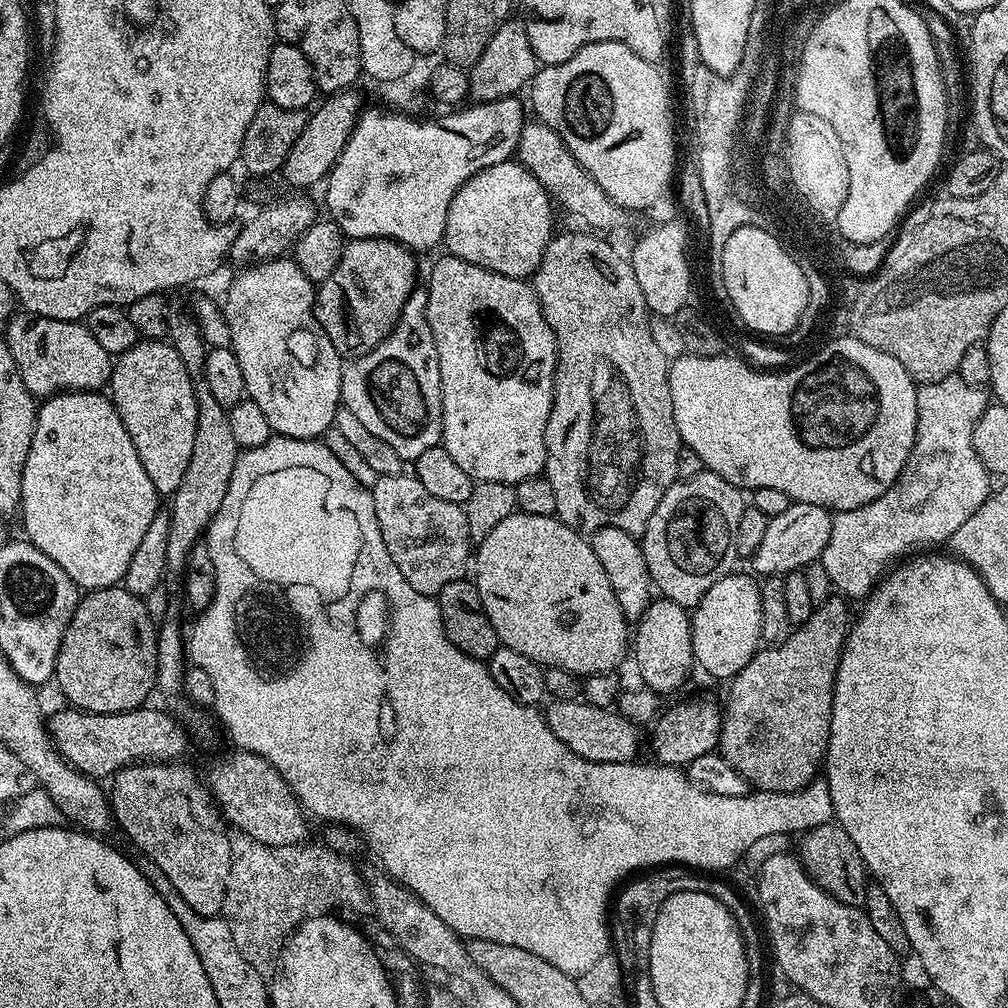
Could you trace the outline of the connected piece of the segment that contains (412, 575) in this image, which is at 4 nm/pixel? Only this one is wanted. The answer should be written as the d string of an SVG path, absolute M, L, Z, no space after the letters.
M415 474L399 476L377 476L376 485L371 488L374 498L374 514L378 518L378 526L382 530L382 542L386 542L386 550L402 570L402 578L418 590L418 594L426 594L433 598L439 597L440 592L450 582L461 579L465 575L464 567L470 564L470 541L466 514L461 505L454 502L442 502L442 498L434 498L426 490L422 490L422 482L418 482Z

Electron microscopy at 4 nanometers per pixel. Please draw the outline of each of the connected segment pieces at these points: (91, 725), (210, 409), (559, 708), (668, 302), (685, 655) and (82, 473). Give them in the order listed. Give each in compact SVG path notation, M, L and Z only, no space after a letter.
M68 706L65 707L66 710L60 710L52 716L50 714L46 725L54 747L72 767L87 777L111 777L131 763L169 763L183 757L181 755L185 752L189 740L185 727L164 711L148 707L141 706L134 711L119 712L116 715L98 715Z
M174 298L168 300L168 335L167 343L178 350L178 358L182 358L182 366L186 366L186 374L195 382L196 405L198 406L198 422L194 434L194 451L190 454L190 462L186 465L186 474L182 474L182 483L170 497L172 508L168 512L170 522L170 538L166 538L166 572L169 577L183 577L188 566L188 555L194 544L201 541L212 524L212 520L222 510L222 501L226 499L226 490L230 490L230 478L234 474L236 460L241 454L238 442L234 442L230 431L228 409L224 408L210 394L210 386L206 386L204 367L208 343L202 338L202 330L198 326L189 305Z
M552 700L549 708L543 709L546 722L554 736L562 741L574 754L590 762L631 764L640 752L638 724L616 710L605 710L587 702L576 700Z
M660 224L650 229L630 251L634 278L638 278L642 298L653 317L658 318L662 312L676 311L681 300L684 300L688 275L692 272L692 264L684 264L684 258L689 254L688 232L680 224Z
M663 598L653 599L652 605L634 624L634 639L631 651L636 652L636 668L644 679L643 687L651 692L676 692L688 680L696 659L692 645L692 618L689 609L678 606L678 602Z
M103 391L94 392L60 392L56 396L47 397L39 405L34 426L34 442L30 442L30 454L26 458L26 466L22 474L22 494L20 495L19 515L24 515L24 532L29 544L33 544L42 554L46 554L76 583L81 590L111 588L119 585L126 574L126 566L130 566L130 558L134 558L134 550L138 550L138 542L146 535L150 522L154 522L158 511L158 493L154 482L150 482L146 470L142 466L142 458L138 458L138 450L134 450L134 442L130 442L130 434L126 434L126 426L122 426L122 418L118 418L118 410L111 399Z

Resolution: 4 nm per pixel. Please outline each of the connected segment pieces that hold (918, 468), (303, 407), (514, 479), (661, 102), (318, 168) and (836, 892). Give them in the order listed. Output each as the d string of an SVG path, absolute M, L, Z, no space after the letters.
M953 374L938 382L920 384L916 389L916 397L916 441L902 474L894 486L882 494L882 498L874 498L874 502L858 506L858 510L846 510L833 515L830 542L826 542L826 550L822 550L818 561L832 579L833 589L852 602L860 602L867 597L885 569L893 563L891 560L903 548L924 543L943 545L952 537L954 530L958 530L958 526L962 526L962 522L966 522L966 518L970 518L970 514L974 514L974 510L978 510L978 506L982 506L982 502L986 502L986 498L994 491L994 480L988 467L981 462L978 454L974 454L974 426L978 426L978 418L982 418L988 408L989 393L984 388L962 382L960 376Z
M275 258L253 262L239 269L228 293L222 300L226 326L230 326L230 347L242 366L247 399L258 402L266 422L277 436L299 440L323 437L327 428L336 423L336 409L341 407L340 383L344 377L342 358L334 350L334 342L316 321L314 284L292 258Z
M451 254L444 257L432 268L426 281L428 297L426 298L426 318L430 322L430 334L434 334L434 346L438 350L438 370L442 386L442 447L448 451L450 458L470 474L473 481L493 480L503 484L515 485L531 476L543 473L546 462L546 422L552 409L552 377L556 375L556 339L554 330L546 322L540 309L540 299L536 296L531 283L527 279L515 280L513 276L503 276L494 270L486 270L482 266L474 266L474 262L466 262Z
M598 42L597 44L587 44L582 50L578 50L578 54L574 54L574 58L570 58L561 64L543 65L533 76L530 85L530 93L532 92L532 108L536 111L535 119L539 123L550 126L550 130L554 130L558 134L558 138L562 138L562 142L566 142L566 146L570 150L570 154L574 154L574 158L582 167L590 174L590 178L594 178L594 182L598 182L598 186L602 186L602 190L606 190L606 194L618 207L631 210L631 208L648 208L651 204L659 205L661 198L658 193L662 188L670 188L674 177L670 175L669 168L672 165L672 145L671 136L668 133L667 118L667 97L665 95L664 84L661 84L660 76L649 68L648 64L644 64L642 60L632 55L630 46L619 44L618 42Z
M356 90L334 92L324 98L324 101L322 100L319 101L320 109L309 115L298 142L294 142L284 163L282 177L284 176L285 182L292 187L289 189L308 190L304 188L312 188L316 183L319 185L327 177L328 173L332 171L332 167L336 165L336 159L342 154L342 150L354 130L356 119L359 118L362 111L360 96Z
M835 822L823 824L817 828L810 828L803 833L798 849L801 864L812 876L812 880L822 890L826 890L838 902L846 906L854 906L863 909L866 902L866 890L870 883L870 873L862 854L858 854L858 846L854 846L854 841L842 826Z

